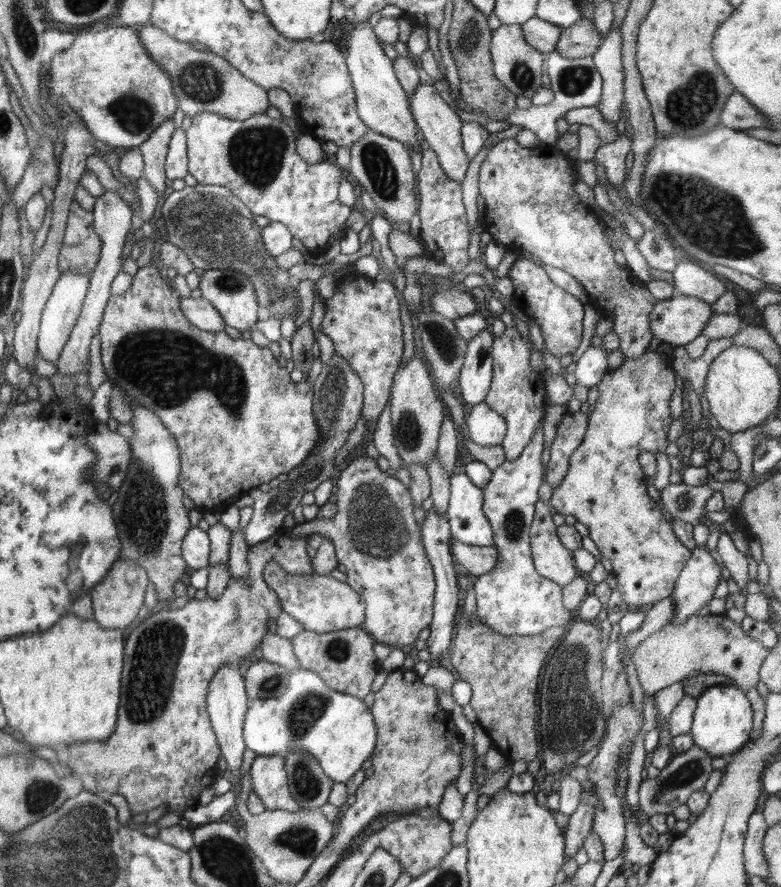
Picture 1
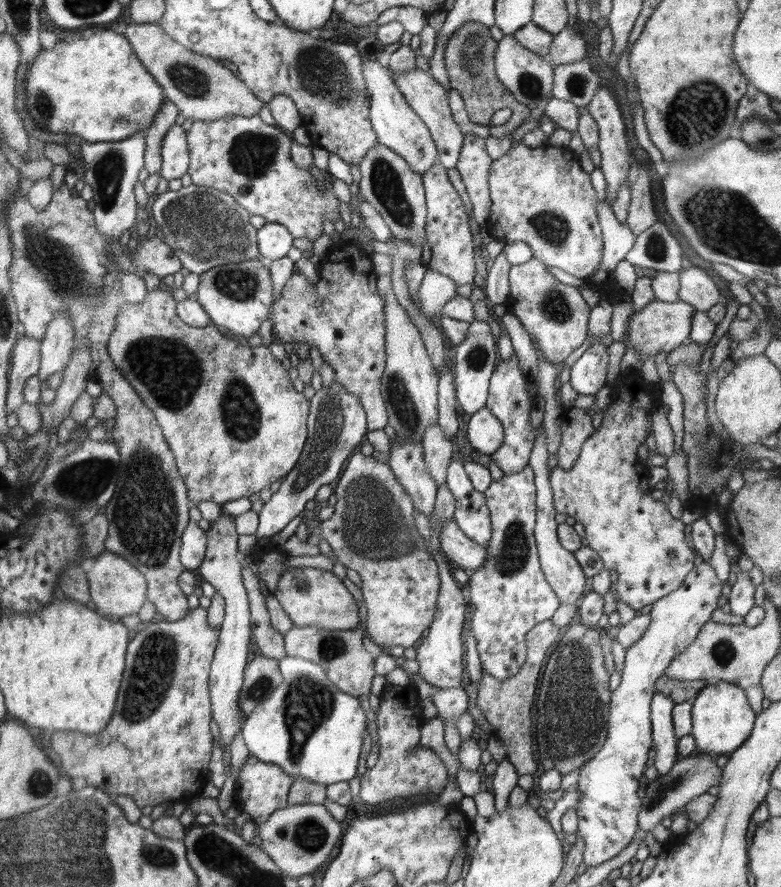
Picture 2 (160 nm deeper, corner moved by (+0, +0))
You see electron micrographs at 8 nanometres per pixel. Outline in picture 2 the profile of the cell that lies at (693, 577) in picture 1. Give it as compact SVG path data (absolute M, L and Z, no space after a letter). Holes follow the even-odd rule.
M702 561L698 566L694 565L678 590L659 598L647 609L650 613L650 624L643 637L634 646L630 646L626 652L621 683L611 692L606 740L594 758L579 768L577 789L580 796L578 803L572 806L577 814L577 834L584 841L583 862L588 867L598 866L619 856L637 834L638 815L641 807L638 786L644 779L647 768L646 761L653 746L651 700L655 693L655 684L670 663L696 640L702 626L712 620L712 612L719 608L716 602L718 602L718 598L722 597L722 585L723 583L718 579L710 562Z

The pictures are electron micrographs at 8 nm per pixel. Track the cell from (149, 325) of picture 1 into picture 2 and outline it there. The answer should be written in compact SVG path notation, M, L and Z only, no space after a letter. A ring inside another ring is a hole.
M162 285L156 291L147 291L146 298L142 304L126 302L120 307L114 332L112 332L108 341L108 352L112 357L114 366L120 370L120 374L126 378L126 382L129 382L130 387L134 388L136 394L139 395L144 405L154 414L158 421L166 438L166 443L168 443L176 458L177 471L188 488L187 495L193 505L202 502L202 500L210 500L210 502L222 506L228 501L250 498L251 494L260 492L262 488L266 488L266 486L270 486L276 480L286 476L297 464L308 438L307 418L309 416L310 402L305 398L303 392L295 390L289 372L283 368L281 361L272 355L266 345L244 346L238 343L236 339L226 336L221 328L209 325L202 328L188 326L177 315L177 303L172 297L172 290Z

